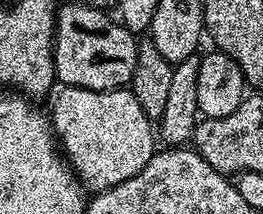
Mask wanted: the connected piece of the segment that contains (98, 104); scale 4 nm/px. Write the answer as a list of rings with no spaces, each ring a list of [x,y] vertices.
[[[61,86],[55,95],[50,110],[52,130],[68,166],[89,192],[110,189],[134,177],[148,164],[154,154],[154,123],[131,90],[91,91]]]

